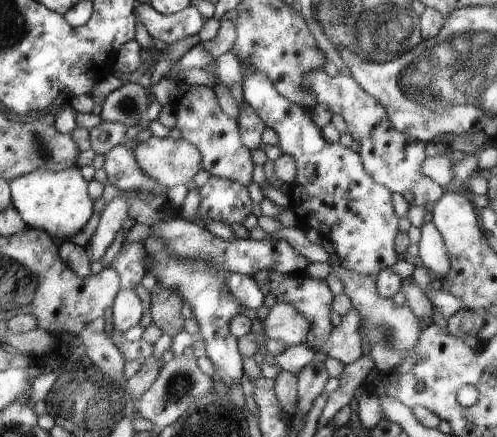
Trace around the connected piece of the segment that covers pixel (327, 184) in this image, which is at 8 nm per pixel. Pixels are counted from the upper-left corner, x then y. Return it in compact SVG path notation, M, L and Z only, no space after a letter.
M240 63L240 67L244 100L258 112L262 126L275 130L282 152L296 160L296 178L287 194L297 226L303 231L313 228L323 240L335 244L340 265L354 273L375 277L387 266L393 266L399 258L393 242L397 236L397 214L391 208L391 190L369 176L360 153L340 143L327 142L309 113L277 92L267 73L252 69L247 63Z

